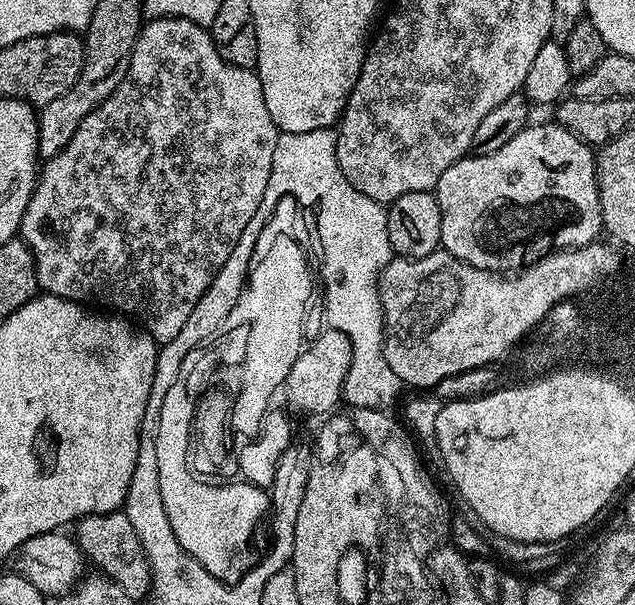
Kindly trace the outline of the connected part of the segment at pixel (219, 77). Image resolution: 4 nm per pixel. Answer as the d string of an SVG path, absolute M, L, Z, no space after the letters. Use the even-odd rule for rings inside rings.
M179 16L147 19L142 33L136 38L124 82L120 82L120 86L116 86L116 90L112 90L112 94L108 94L108 98L104 98L104 102L100 102L100 106L96 106L80 126L76 126L76 134L72 134L68 146L49 157L37 173L34 193L22 215L20 239L30 247L34 256L39 289L51 296L77 300L83 306L101 306L125 314L137 321L160 346L172 342L172 338L184 330L184 322L192 318L192 310L196 310L200 298L210 289L232 250L236 250L236 242L240 242L240 234L244 234L248 221L255 216L260 202L264 202L264 190L268 190L268 178L272 174L272 154L276 154L279 135L272 114L268 114L264 90L255 69L241 68L225 60L203 25Z

